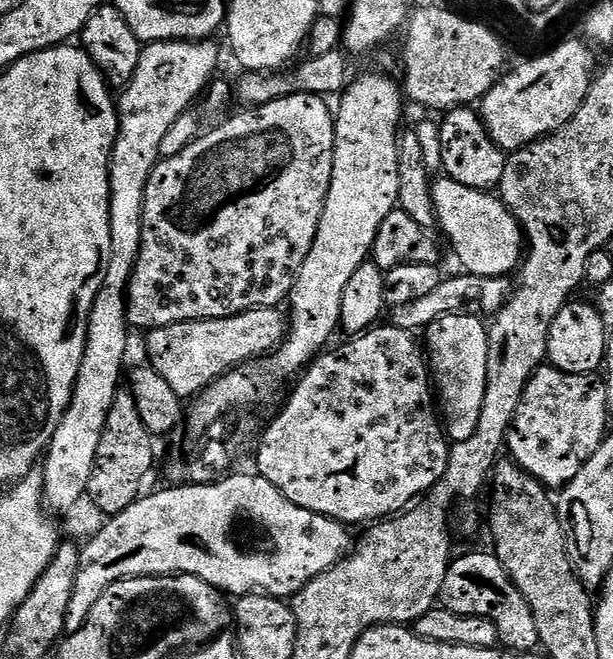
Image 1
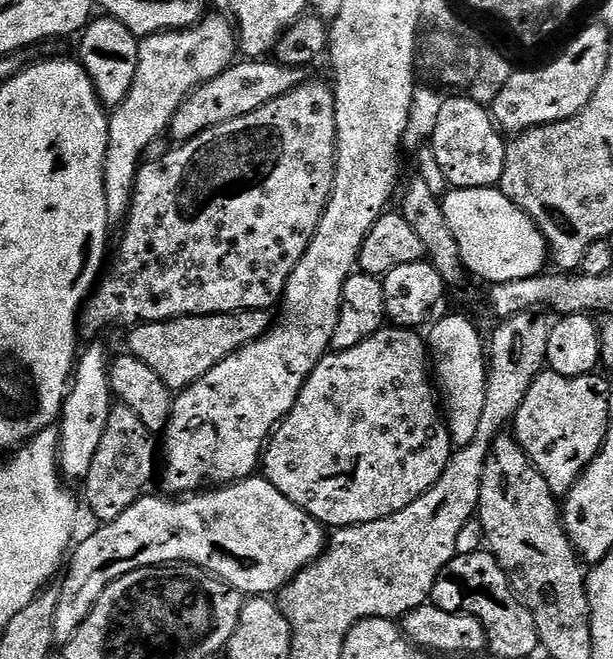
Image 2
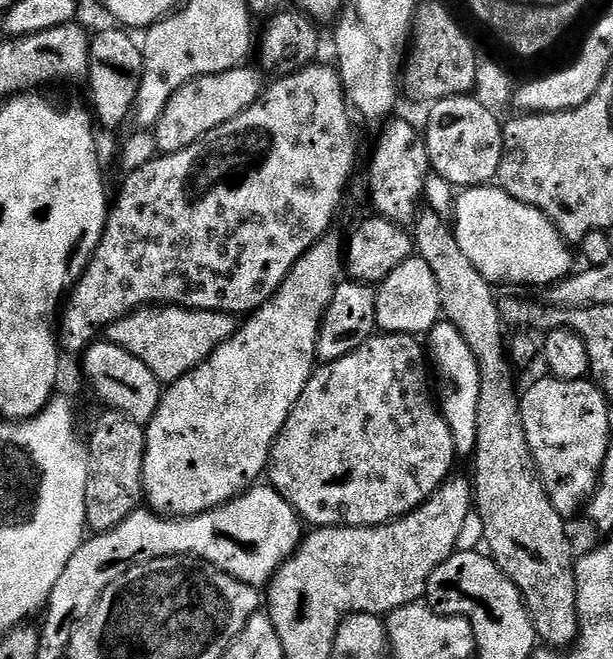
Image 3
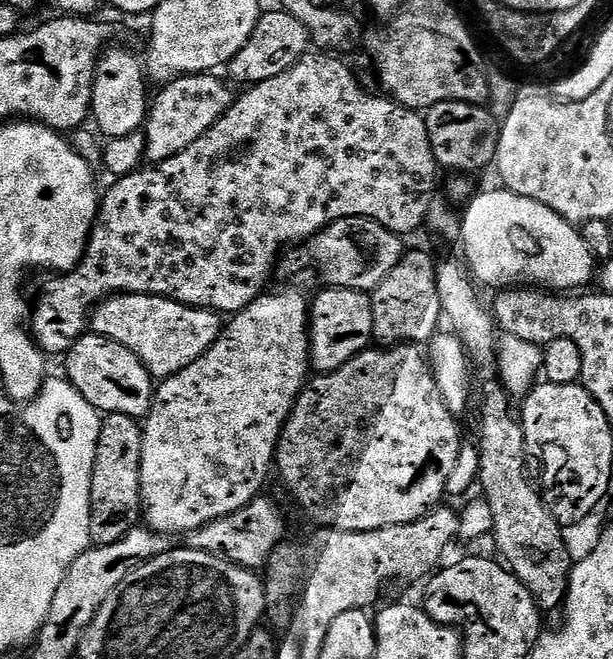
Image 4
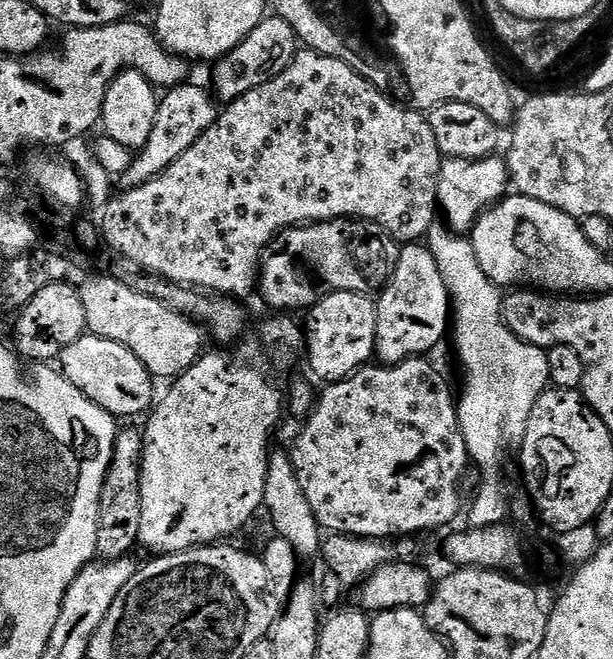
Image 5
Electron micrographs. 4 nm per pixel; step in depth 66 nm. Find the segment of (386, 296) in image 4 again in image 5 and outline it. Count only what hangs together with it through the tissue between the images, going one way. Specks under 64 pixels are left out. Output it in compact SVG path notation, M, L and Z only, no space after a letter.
M408 242L399 249L394 267L376 300L376 351L379 363L401 364L404 360L423 357L450 328L448 287L438 270L434 254L420 242Z

